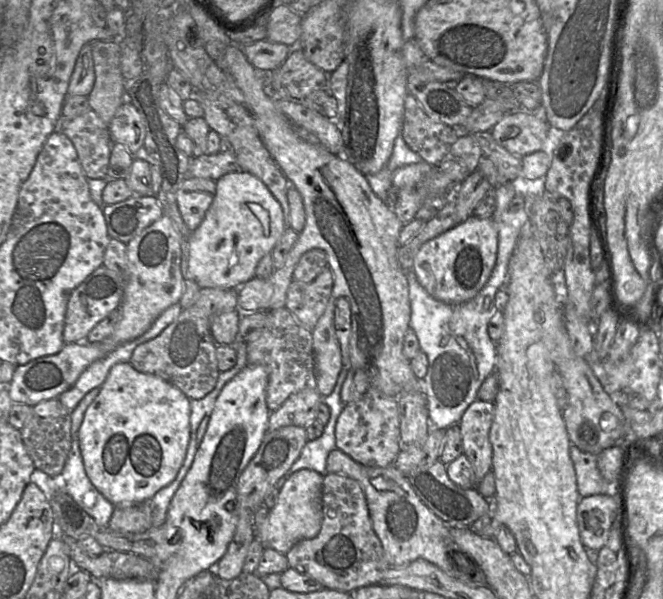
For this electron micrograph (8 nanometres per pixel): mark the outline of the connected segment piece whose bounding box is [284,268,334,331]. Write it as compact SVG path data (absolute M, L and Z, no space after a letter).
M325 268L312 282L292 281L287 291L287 308L311 331L325 312L334 286L334 274Z

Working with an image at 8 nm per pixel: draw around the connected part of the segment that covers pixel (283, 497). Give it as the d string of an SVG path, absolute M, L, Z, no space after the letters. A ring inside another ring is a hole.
M300 469L287 479L280 489L277 503L269 510L266 520L255 531L255 538L264 548L272 548L286 554L299 541L318 535L323 518L323 476L312 469Z

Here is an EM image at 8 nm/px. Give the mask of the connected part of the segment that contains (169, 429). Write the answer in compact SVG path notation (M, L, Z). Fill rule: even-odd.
M129 362L110 369L98 395L85 411L78 431L84 469L94 487L114 506L150 501L181 468L190 441L190 399L160 377L135 370Z

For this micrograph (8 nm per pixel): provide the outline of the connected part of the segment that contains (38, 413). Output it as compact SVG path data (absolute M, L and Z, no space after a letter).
M58 399L42 401L32 407L29 418L20 430L25 448L36 469L57 477L63 471L71 444L71 413Z

